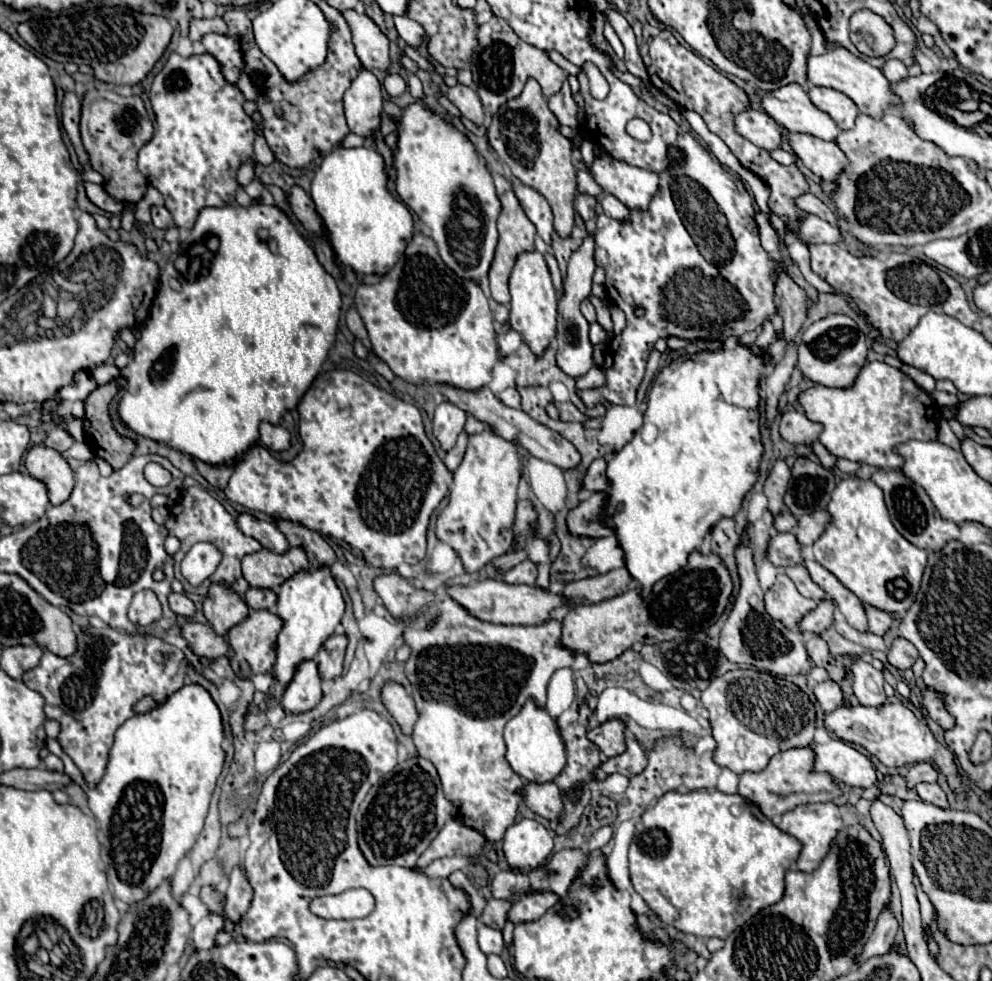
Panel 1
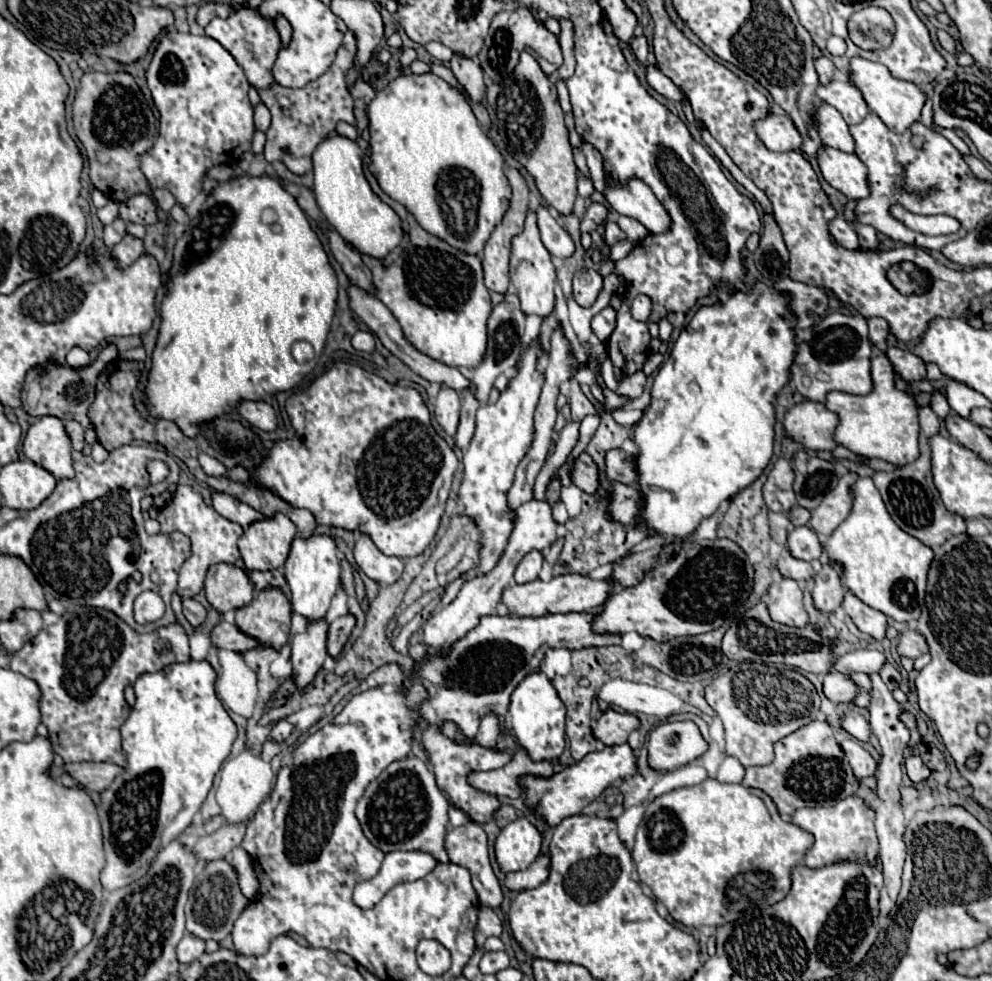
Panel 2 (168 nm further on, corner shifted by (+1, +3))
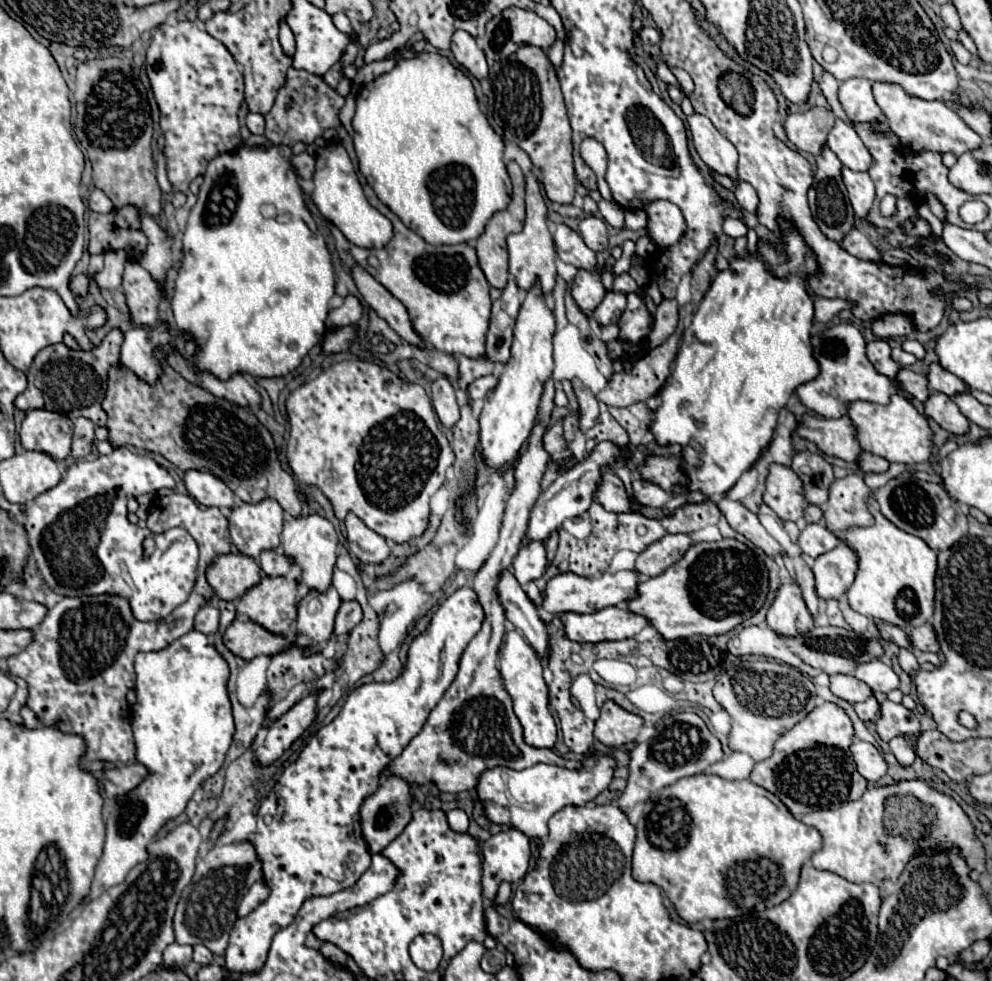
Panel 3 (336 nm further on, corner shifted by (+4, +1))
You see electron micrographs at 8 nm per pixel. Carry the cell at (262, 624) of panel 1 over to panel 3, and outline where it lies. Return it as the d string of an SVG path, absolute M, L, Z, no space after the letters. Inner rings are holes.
M263 577L261 583L257 583L237 601L237 617L245 615L273 635L287 635L297 615L295 597L297 597L297 583L287 583L285 579L279 577Z

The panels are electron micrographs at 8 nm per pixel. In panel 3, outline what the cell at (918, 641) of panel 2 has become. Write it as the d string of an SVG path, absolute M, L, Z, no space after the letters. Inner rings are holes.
M925 623L921 627L913 627L909 633L909 641L913 645L913 649L917 651L939 651L939 643L935 639L935 631L931 631L931 625Z

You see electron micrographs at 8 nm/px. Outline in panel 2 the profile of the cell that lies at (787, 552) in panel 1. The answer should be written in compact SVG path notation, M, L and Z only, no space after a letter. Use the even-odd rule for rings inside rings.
M808 525L792 529L790 535L788 535L788 543L786 545L788 545L790 553L796 559L802 559L802 561L814 561L814 559L818 559L824 553L818 535Z

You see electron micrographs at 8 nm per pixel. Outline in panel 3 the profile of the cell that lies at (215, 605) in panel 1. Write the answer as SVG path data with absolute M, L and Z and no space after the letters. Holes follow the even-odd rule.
M221 555L207 567L207 583L223 601L243 597L261 581L261 571L255 559L247 555Z

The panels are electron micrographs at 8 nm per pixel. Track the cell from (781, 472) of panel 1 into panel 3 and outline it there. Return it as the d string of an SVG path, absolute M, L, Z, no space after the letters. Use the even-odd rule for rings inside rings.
M769 465L769 475L765 481L763 501L783 519L797 521L803 517L803 485L791 467Z

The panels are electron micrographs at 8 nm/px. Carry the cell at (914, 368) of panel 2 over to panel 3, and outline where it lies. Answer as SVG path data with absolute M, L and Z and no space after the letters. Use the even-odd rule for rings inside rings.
M895 347L895 349L893 349L893 353L891 353L891 357L893 357L901 367L909 367L909 365L913 365L913 363L915 363L915 357L913 357L911 353L903 351L901 347Z

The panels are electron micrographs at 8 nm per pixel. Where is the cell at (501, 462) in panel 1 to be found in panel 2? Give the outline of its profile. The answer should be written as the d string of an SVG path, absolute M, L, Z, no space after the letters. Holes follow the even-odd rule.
M534 341L532 345L528 345L518 361L518 371L516 375L510 379L506 391L500 393L500 399L494 405L482 405L476 413L476 433L474 439L470 443L470 449L464 453L462 465L464 465L464 481L460 485L460 507L464 515L472 517L482 531L482 547L480 547L480 573L490 573L490 569L494 569L494 565L498 565L498 557L502 557L504 549L506 549L506 541L514 529L514 511L510 511L508 503L506 503L506 495L510 485L514 483L514 473L518 463L522 461L522 457L526 455L526 449L530 449L530 441L534 439L534 409L540 397L540 389L544 385L544 375L536 371L536 363L538 363L538 355L540 355L540 345Z

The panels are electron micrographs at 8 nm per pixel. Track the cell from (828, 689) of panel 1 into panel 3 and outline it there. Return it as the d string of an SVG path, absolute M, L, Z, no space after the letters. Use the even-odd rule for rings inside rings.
M831 675L829 689L833 695L837 695L849 703L863 701L863 699L867 699L867 695L871 695L871 689L853 675Z

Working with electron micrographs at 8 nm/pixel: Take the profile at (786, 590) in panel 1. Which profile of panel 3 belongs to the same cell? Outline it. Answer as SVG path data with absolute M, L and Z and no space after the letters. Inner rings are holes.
M795 583L781 585L767 611L767 623L777 635L803 635L815 627L811 613L805 607L801 591Z

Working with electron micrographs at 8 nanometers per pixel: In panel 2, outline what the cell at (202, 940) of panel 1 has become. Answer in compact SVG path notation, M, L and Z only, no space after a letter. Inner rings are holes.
M186 933L176 947L176 957L182 965L190 965L190 961L196 961L198 957L202 957L202 953L204 953L204 941L192 937L190 933Z

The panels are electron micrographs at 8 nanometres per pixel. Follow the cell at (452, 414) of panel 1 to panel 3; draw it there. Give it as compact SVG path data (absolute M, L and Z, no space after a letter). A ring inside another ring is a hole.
M439 377L431 385L431 403L445 427L453 427L459 421L459 405L455 399L455 389L447 377Z

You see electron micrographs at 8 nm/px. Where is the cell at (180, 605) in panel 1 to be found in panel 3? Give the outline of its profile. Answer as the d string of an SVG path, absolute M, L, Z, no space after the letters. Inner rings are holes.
M205 605L195 615L195 631L211 635L211 633L217 631L217 625L219 625L219 609L217 607Z

